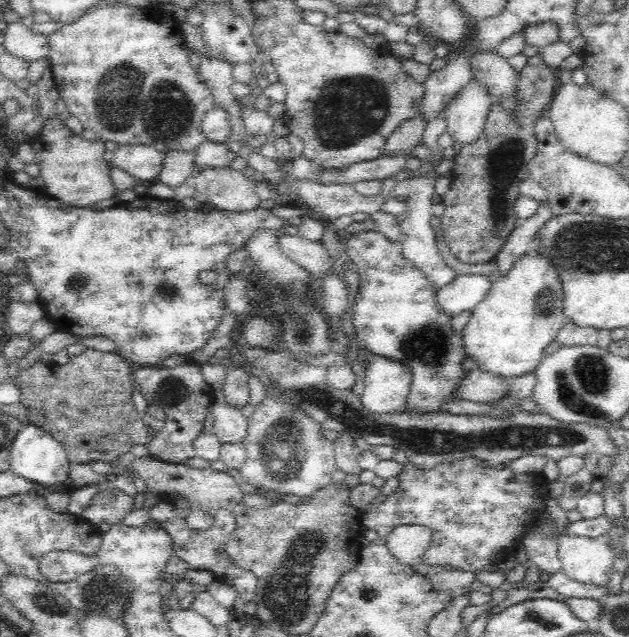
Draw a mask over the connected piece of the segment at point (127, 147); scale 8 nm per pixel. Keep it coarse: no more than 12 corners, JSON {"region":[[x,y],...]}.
{"region":[[118,144],[108,158],[136,179],[159,178],[164,154],[152,144]]}

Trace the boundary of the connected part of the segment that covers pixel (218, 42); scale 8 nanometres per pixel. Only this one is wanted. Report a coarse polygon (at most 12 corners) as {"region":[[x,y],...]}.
{"region":[[226,4],[205,5],[202,29],[226,62],[252,62],[258,47]]}

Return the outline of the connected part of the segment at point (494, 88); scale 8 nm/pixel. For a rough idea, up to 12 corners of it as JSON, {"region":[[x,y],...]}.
{"region":[[491,51],[472,61],[493,101],[511,109],[517,72]]}

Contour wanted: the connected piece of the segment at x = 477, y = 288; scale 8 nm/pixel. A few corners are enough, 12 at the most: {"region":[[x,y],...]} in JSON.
{"region":[[456,275],[439,289],[451,317],[472,312],[486,296],[490,275]]}

